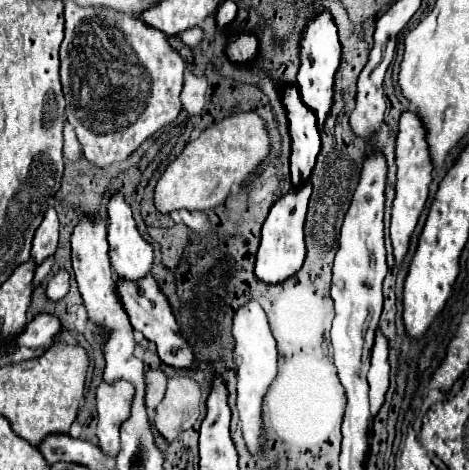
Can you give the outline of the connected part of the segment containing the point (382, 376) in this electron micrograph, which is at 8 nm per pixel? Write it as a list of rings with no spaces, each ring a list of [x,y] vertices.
[[[379,329],[375,331],[375,343],[371,347],[371,367],[367,373],[367,383],[369,383],[371,417],[375,417],[389,389],[389,351],[387,351],[387,339]]]

